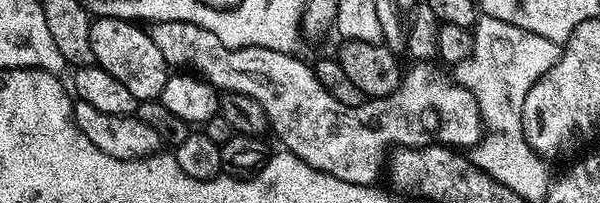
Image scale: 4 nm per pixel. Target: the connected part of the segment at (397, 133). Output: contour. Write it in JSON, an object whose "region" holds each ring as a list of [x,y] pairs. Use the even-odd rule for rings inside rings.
{"region":[[[154,22],[151,26],[151,33],[155,40],[155,45],[159,47],[159,52],[163,52],[163,60],[171,68],[184,68],[186,71],[192,72],[194,75],[205,79],[210,85],[218,91],[229,91],[243,93],[245,96],[251,96],[263,106],[263,112],[266,113],[268,129],[277,133],[277,138],[282,142],[284,149],[290,154],[299,156],[307,164],[311,164],[316,170],[327,172],[328,175],[335,176],[336,179],[344,180],[349,184],[359,184],[360,186],[374,185],[378,180],[381,172],[384,173],[389,155],[393,149],[401,149],[403,147],[423,147],[437,143],[438,145],[448,145],[453,148],[472,148],[482,141],[482,132],[485,132],[484,119],[481,116],[481,110],[478,108],[478,102],[474,94],[456,81],[443,70],[442,65],[436,61],[412,63],[413,65],[402,75],[399,87],[391,95],[381,98],[366,99],[359,105],[340,104],[325,88],[323,84],[314,76],[312,67],[306,62],[300,62],[300,57],[284,54],[283,52],[275,52],[271,48],[259,48],[252,46],[251,48],[227,48],[227,44],[223,44],[223,40],[219,40],[219,36],[215,36],[212,32],[207,32],[207,28],[199,28],[199,24],[187,24],[186,22]]]}

